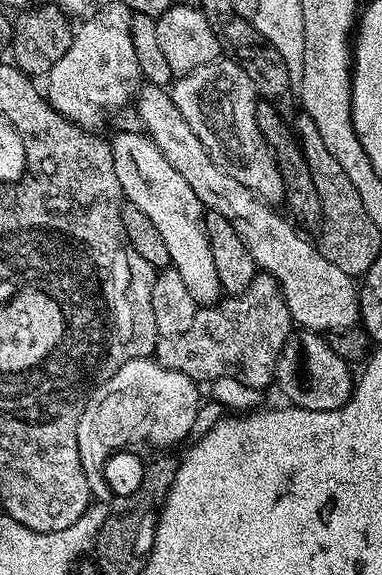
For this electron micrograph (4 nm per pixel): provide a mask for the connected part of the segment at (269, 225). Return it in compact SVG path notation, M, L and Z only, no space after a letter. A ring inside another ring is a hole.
M141 86L135 96L134 106L142 117L148 138L158 145L162 157L174 165L174 170L190 184L190 189L194 189L198 201L202 201L207 210L222 213L222 217L226 217L226 221L238 229L242 241L246 241L257 268L263 274L275 277L288 311L292 314L293 324L321 333L344 331L357 326L360 317L357 280L342 273L334 261L326 261L319 246L313 240L311 243L303 239L299 235L301 232L283 214L280 216L273 204L264 202L259 195L246 189L242 181L234 181L230 173L223 171L208 156L202 141L198 141L194 129L190 129L182 113L178 113L171 94L165 88Z

